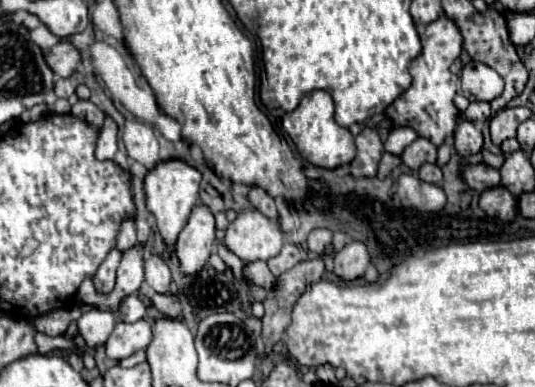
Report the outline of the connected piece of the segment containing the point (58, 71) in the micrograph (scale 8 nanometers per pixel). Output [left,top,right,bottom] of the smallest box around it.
[45,41,81,77]

